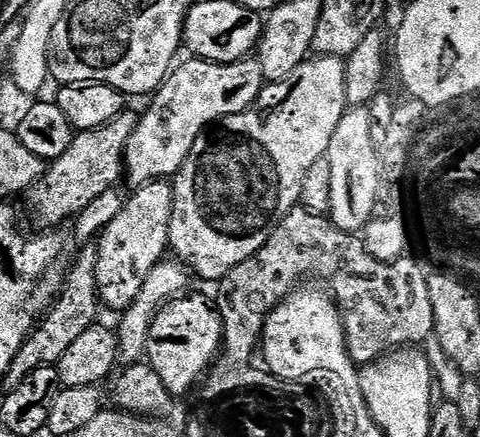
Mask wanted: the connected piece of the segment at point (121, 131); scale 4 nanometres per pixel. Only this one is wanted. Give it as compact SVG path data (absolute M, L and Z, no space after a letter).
M125 111L117 115L117 119L109 119L105 127L76 132L69 151L50 162L37 183L33 183L25 194L27 209L39 227L51 227L47 225L59 225L67 220L70 222L81 211L85 211L85 207L89 207L97 195L105 195L107 189L120 184L125 173L127 144L129 139L133 139L139 119L138 112Z

